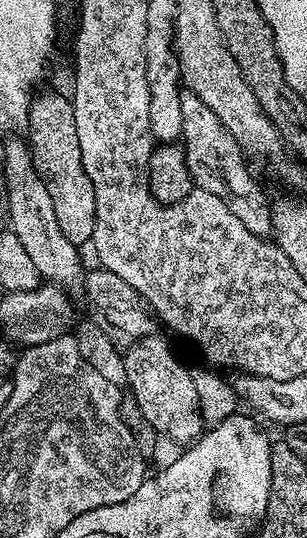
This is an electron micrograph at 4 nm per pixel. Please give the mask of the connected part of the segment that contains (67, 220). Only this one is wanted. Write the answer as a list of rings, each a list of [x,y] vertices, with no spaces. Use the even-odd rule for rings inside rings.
[[[37,93],[28,106],[26,123],[26,141],[32,148],[32,162],[36,166],[38,176],[42,176],[42,184],[46,184],[46,192],[50,192],[50,201],[54,204],[54,213],[62,228],[62,236],[70,240],[77,248],[91,243],[96,223],[96,197],[94,184],[90,184],[90,176],[86,176],[86,168],[82,164],[82,148],[78,145],[78,131],[74,129],[74,112],[71,101],[60,94]]]

